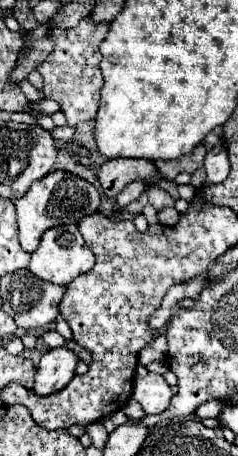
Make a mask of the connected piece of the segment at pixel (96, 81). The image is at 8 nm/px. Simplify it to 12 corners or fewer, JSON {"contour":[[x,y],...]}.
{"contour":[[108,24],[50,30],[38,66],[68,124],[94,120]]}

